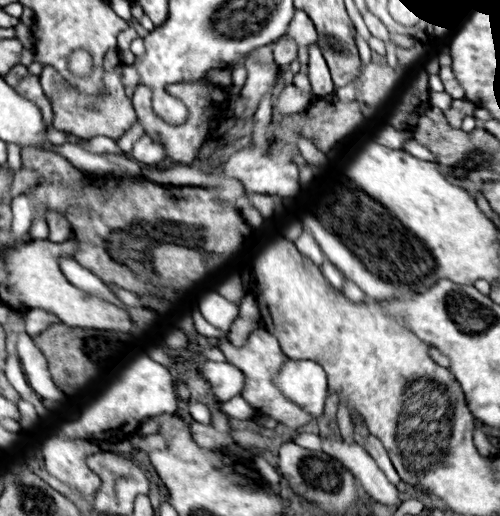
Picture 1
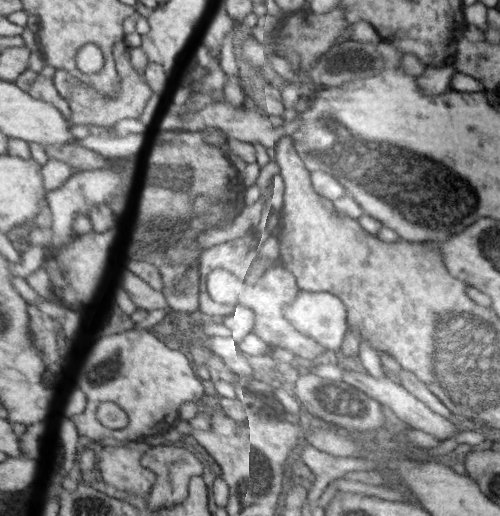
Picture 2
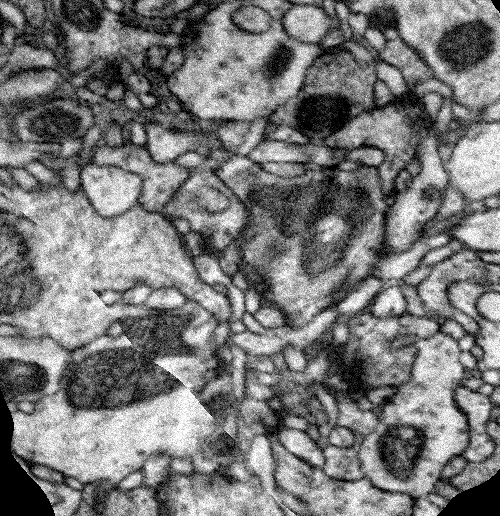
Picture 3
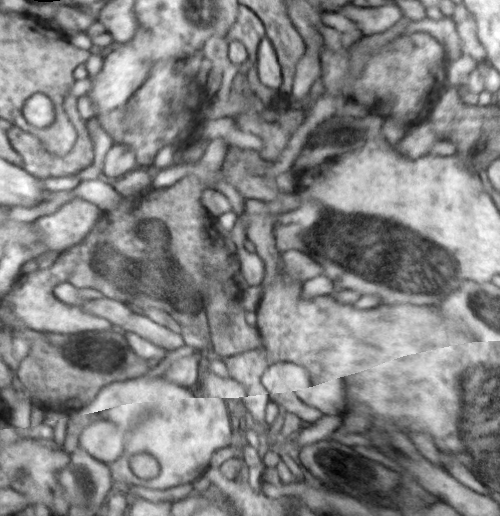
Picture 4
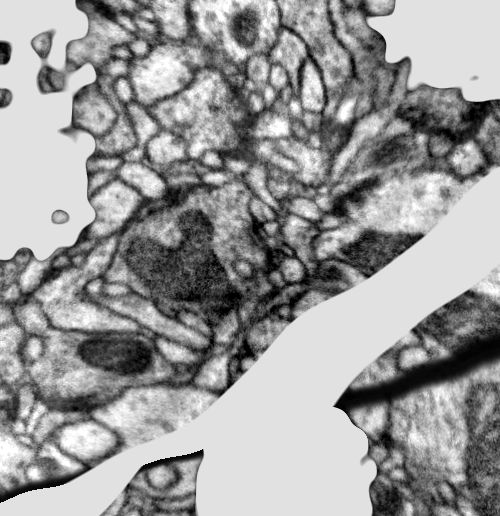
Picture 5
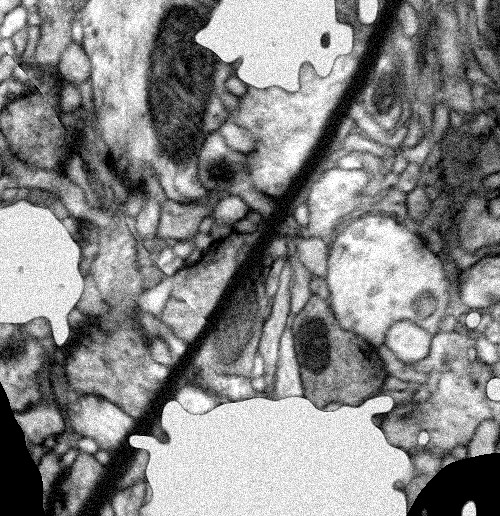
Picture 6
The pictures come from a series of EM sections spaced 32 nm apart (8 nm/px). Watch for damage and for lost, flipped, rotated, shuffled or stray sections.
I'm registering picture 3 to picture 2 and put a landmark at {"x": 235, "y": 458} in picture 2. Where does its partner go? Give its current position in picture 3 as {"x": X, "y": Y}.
{"x": 116, "y": 38}

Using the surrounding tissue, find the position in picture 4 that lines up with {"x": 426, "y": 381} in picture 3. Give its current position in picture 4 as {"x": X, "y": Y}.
{"x": 145, "y": 60}

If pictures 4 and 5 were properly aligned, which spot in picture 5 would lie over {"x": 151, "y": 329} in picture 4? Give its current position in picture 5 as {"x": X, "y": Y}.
{"x": 179, "y": 331}

